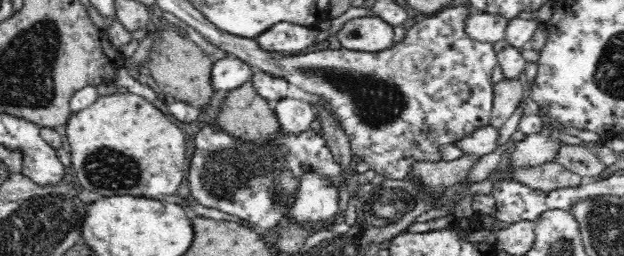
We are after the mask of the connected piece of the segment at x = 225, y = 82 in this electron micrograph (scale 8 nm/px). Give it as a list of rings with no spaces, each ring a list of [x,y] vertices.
[[[227,56],[215,60],[213,64],[212,84],[215,90],[234,90],[252,80],[255,70],[238,57]]]

